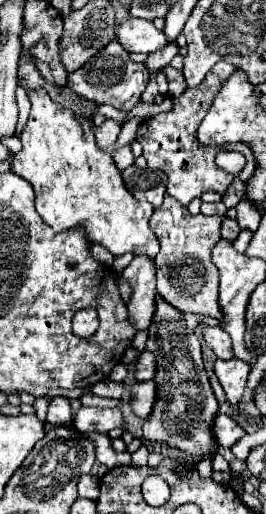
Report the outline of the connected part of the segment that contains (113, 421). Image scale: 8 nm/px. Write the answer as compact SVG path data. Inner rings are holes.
M81 407L73 415L73 425L81 433L97 431L97 433L109 433L115 427L123 425L121 409L101 409L101 407Z

